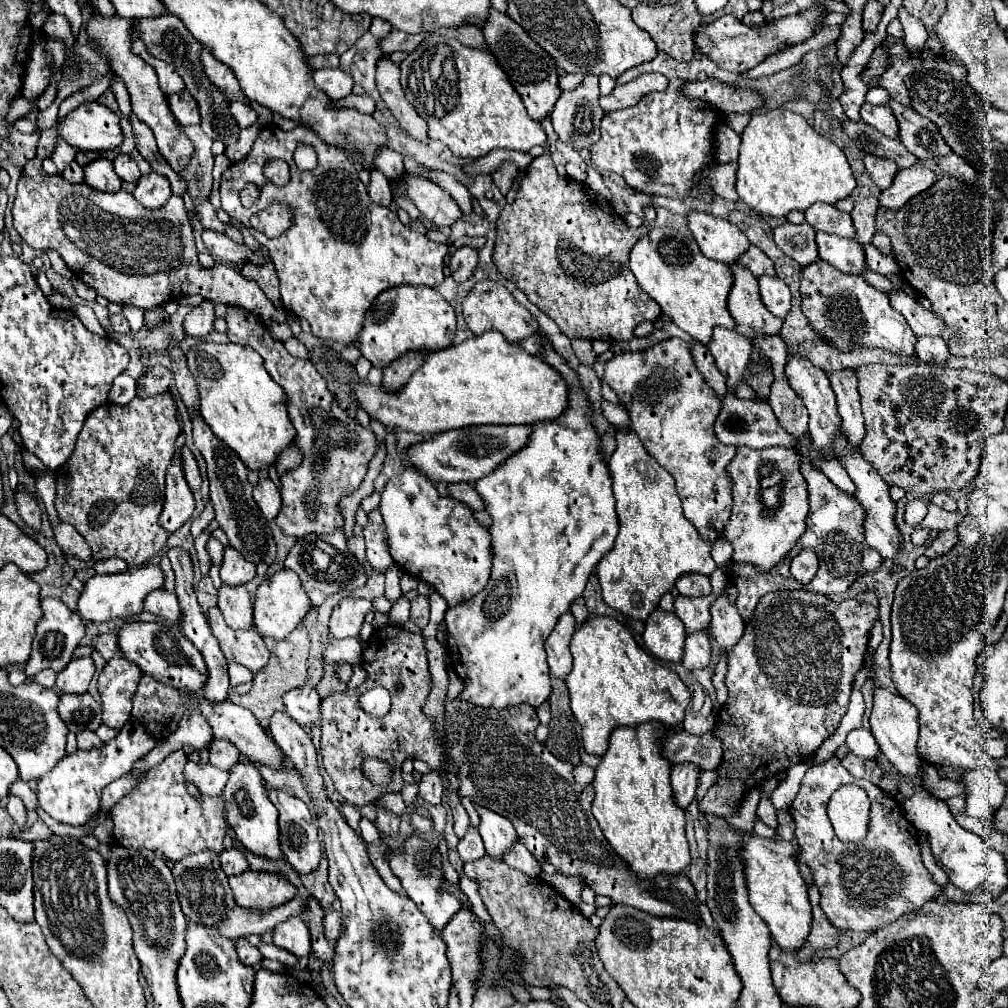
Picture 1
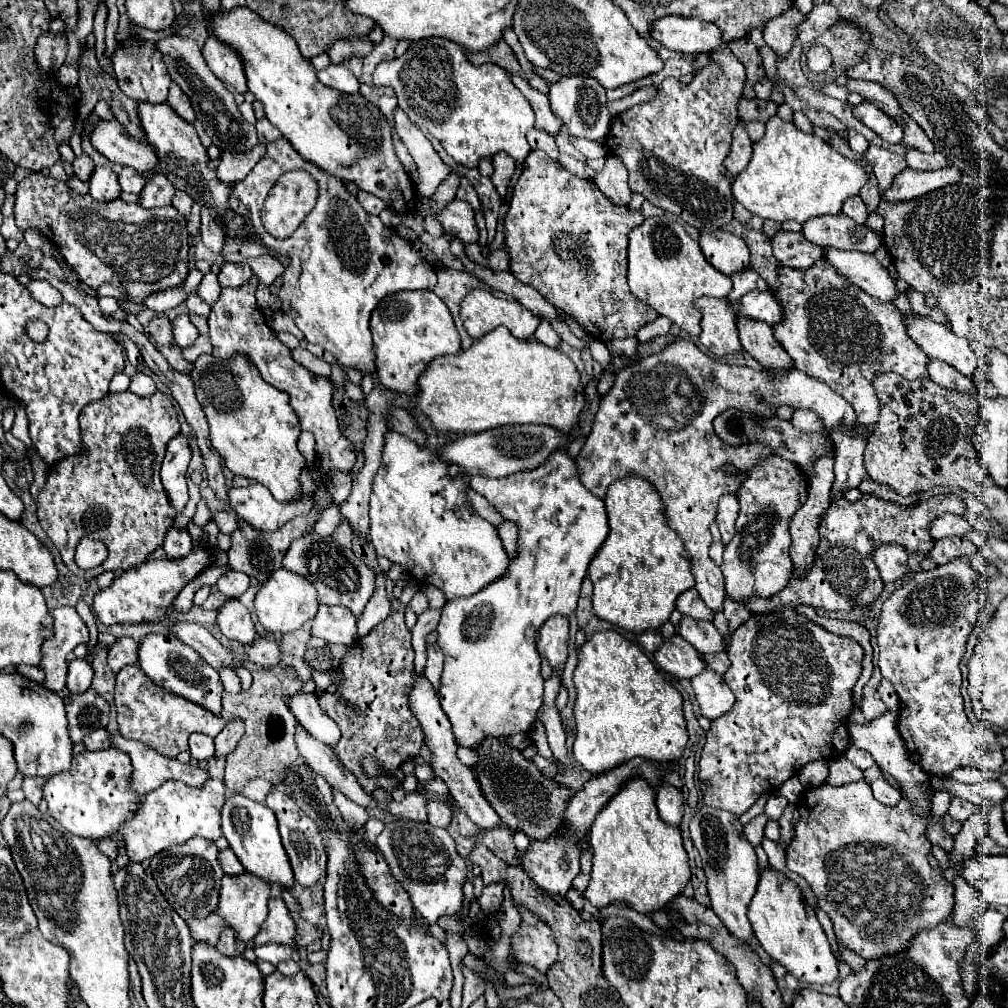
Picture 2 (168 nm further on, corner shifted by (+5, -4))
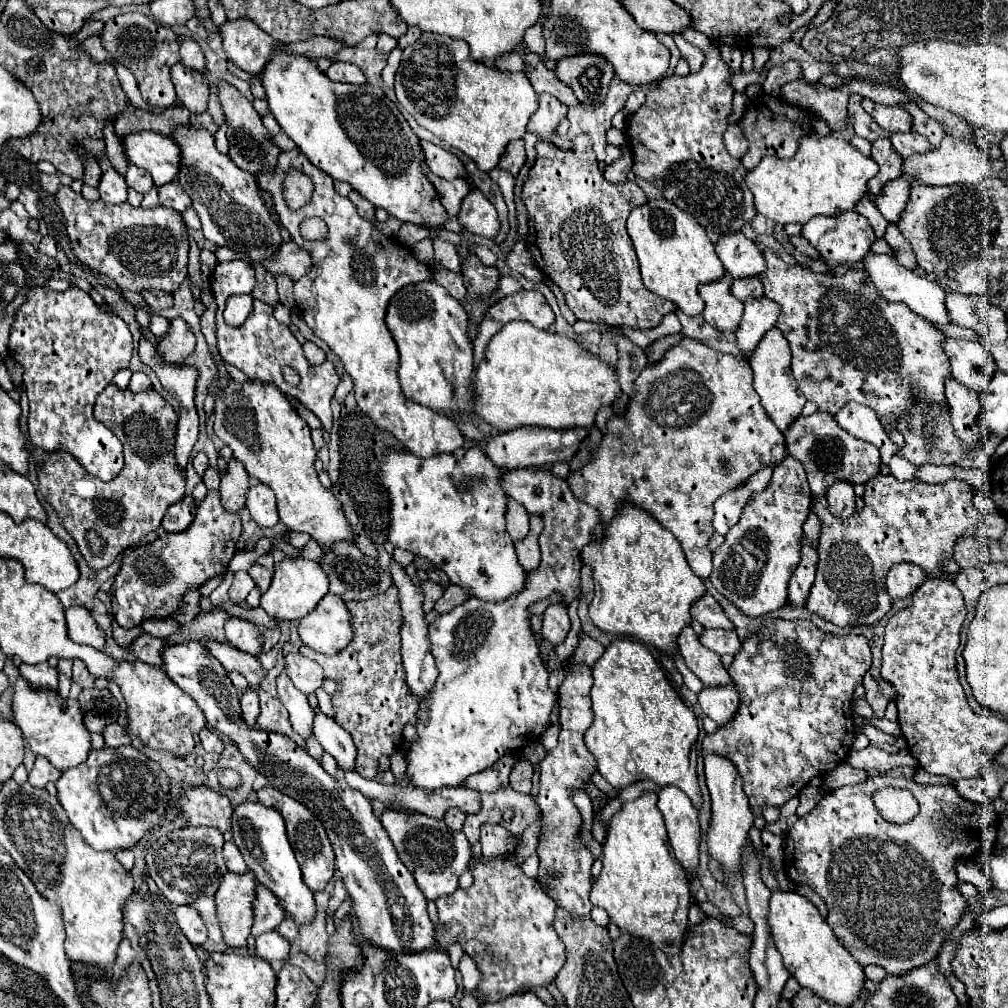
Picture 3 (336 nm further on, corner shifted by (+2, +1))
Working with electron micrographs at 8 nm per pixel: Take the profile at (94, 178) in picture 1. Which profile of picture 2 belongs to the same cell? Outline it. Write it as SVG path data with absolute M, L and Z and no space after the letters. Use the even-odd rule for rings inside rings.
M96 167L88 183L90 183L90 195L98 203L114 201L120 195L120 185L118 185L116 173L110 167Z

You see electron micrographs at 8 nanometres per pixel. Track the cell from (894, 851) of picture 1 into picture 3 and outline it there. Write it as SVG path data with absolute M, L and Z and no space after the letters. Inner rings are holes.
M875 776L875 778L867 778L867 782L863 784L855 784L855 786L841 786L837 790L831 790L823 796L823 800L817 804L815 810L811 810L807 816L801 816L793 828L787 832L785 836L785 872L787 876L795 882L795 884L807 884L811 886L821 898L823 902L827 904L827 924L833 928L837 940L851 952L851 956L859 962L859 964L875 964L875 966L881 966L885 968L889 974L893 976L903 976L905 972L913 970L913 968L919 968L921 964L927 964L929 960L935 960L943 942L947 940L949 932L957 926L957 922L961 920L961 916L967 912L969 904L967 900L961 896L961 892L957 890L957 884L959 884L959 878L957 878L957 872L955 872L955 860L961 860L961 858L969 858L980 850L989 851L995 848L995 840L997 840L997 824L999 824L999 814L993 806L993 802L983 802L983 804L973 804L969 800L965 800L955 786L923 786L923 784L917 784L915 780L911 778L905 778L905 776ZM883 786L897 786L897 788L907 788L911 790L911 794L917 798L919 806L921 806L921 812L915 816L915 820L911 820L909 824L905 826L893 826L889 822L885 822L879 812L875 810L875 804L871 800L873 792L883 788Z

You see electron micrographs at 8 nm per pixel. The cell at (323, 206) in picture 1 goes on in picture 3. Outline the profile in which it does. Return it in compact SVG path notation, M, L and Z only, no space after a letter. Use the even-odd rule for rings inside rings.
M299 150L281 152L275 174L261 174L257 182L263 190L273 194L281 226L285 226L291 238L313 256L313 270L295 282L295 300L309 328L315 332L315 336L329 344L345 366L345 372L351 376L361 412L365 412L373 424L377 424L377 428L391 432L405 444L405 448L409 448L411 454L419 458L431 458L435 454L461 448L463 436L451 418L403 396L397 380L399 352L385 324L385 312L391 296L407 284L431 280L433 268L415 260L407 248L393 244L391 238L383 236L375 228L375 222L363 220L353 204L335 192L333 180L323 170L313 166ZM293 168L307 174L313 182L311 204L299 210L289 210L283 198L283 178L287 176L287 170ZM315 216L325 220L329 228L325 242L305 240L299 232L301 222Z

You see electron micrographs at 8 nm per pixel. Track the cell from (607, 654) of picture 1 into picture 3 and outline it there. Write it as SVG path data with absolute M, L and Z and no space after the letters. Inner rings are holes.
M615 640L607 646L601 660L593 666L593 724L585 732L585 744L597 758L599 774L615 788L623 790L629 784L639 780L651 780L657 786L677 786L681 788L693 802L695 808L701 808L701 790L697 780L697 736L699 726L695 714L683 704L679 694L673 690L663 670L657 666L655 658L647 650L645 644L633 640Z

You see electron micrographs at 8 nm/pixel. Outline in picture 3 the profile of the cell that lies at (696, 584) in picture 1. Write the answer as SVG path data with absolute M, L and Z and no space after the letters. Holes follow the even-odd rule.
M705 594L699 604L693 604L693 618L703 624L703 628L721 628L721 630L735 630L733 622L725 616L721 606L711 594Z

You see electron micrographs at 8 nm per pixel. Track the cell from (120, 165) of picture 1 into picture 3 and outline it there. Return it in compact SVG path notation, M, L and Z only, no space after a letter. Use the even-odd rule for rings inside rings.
M129 164L125 180L127 180L127 184L129 184L131 188L135 188L135 190L141 192L141 194L145 194L145 192L149 192L149 190L153 188L153 180L151 180L149 172L145 172L143 168L137 168L135 164Z

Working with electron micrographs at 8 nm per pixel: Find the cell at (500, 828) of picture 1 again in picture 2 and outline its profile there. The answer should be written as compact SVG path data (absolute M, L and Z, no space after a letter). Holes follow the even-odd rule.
M416 677L414 689L412 689L412 693L410 693L410 709L412 709L412 713L418 717L422 729L424 729L426 745L430 745L430 751L432 751L432 755L434 755L432 769L434 769L436 777L440 777L442 781L446 781L446 785L450 787L450 793L452 793L454 801L458 803L458 807L460 807L460 809L472 819L472 823L474 823L478 829L482 829L482 831L500 827L500 817L494 813L494 809L490 807L490 803L486 803L486 799L482 797L480 785L478 785L478 781L474 779L474 773L470 771L470 767L462 765L462 763L458 761L458 757L456 757L458 743L454 741L454 733L452 733L452 729L450 729L450 721L448 721L448 717L442 713L438 695L436 695L436 691L434 691L434 687L430 685L428 679Z

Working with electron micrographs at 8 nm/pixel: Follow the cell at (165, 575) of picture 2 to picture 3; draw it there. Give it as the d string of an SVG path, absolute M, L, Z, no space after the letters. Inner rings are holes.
M209 490L199 504L197 516L185 532L161 534L153 544L129 548L123 558L123 566L115 576L109 592L113 604L113 616L123 628L139 626L143 620L171 618L183 604L183 596L189 590L197 590L213 576L227 572L229 560L237 550L241 538L241 518L221 506L217 490Z

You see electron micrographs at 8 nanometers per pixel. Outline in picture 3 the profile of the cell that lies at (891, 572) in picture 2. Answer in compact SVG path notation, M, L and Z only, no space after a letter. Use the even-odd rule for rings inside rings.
M897 564L889 570L885 588L893 600L903 600L911 596L925 582L925 574L915 564Z

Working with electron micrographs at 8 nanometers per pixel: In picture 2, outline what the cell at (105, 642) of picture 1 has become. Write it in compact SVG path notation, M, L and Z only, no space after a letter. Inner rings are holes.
M130 637L118 639L110 649L108 649L108 665L114 673L124 669L126 665L134 665L138 659L138 645Z

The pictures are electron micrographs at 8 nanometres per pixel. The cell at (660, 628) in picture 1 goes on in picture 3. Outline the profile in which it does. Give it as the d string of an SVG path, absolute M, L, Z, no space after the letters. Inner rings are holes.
M685 628L677 638L679 652L687 662L687 668L705 684L705 686L727 686L733 684L729 672L723 668L721 658L709 648L705 648L695 636L693 628Z

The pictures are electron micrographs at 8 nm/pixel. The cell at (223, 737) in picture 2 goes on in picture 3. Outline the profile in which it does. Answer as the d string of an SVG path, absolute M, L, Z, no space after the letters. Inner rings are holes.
M245 690L241 696L241 708L243 708L243 720L253 726L257 716L259 716L259 700L257 700L257 692Z

